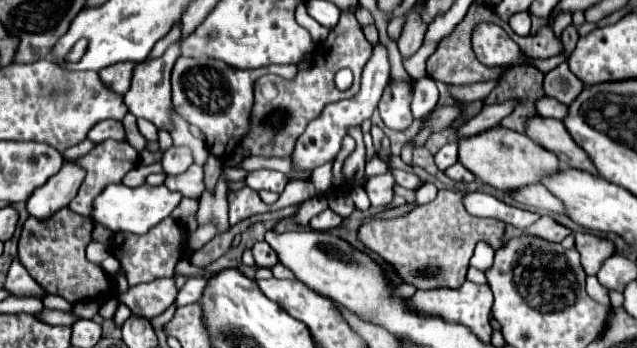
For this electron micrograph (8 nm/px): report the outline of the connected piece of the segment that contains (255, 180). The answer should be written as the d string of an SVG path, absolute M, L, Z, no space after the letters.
M255 170L255 172L249 172L247 178L245 178L245 184L253 190L271 190L271 192L277 192L281 194L285 184L289 182L289 178L283 174L283 172L277 172L277 170Z

